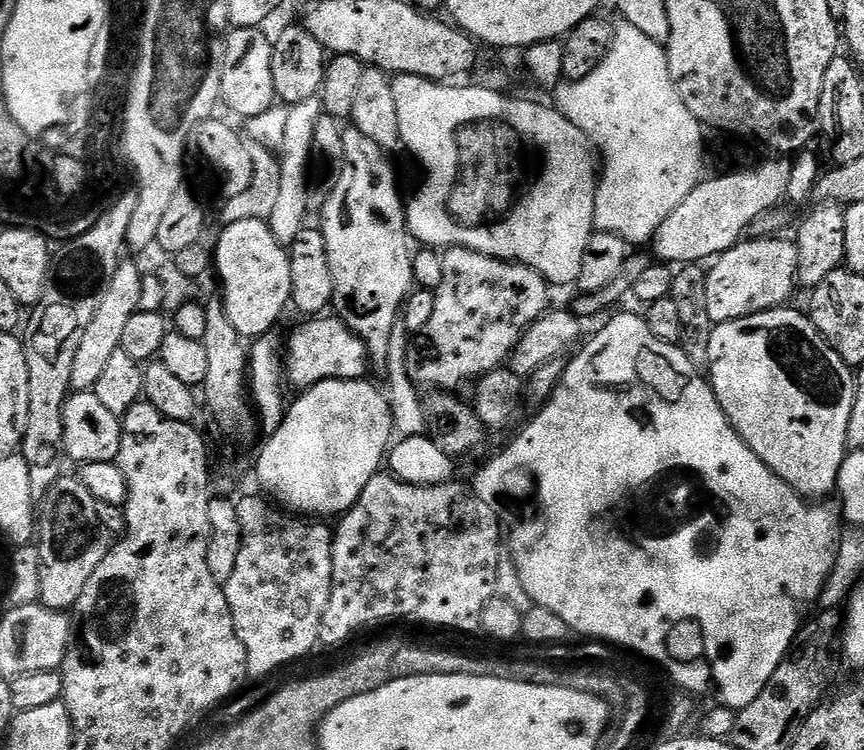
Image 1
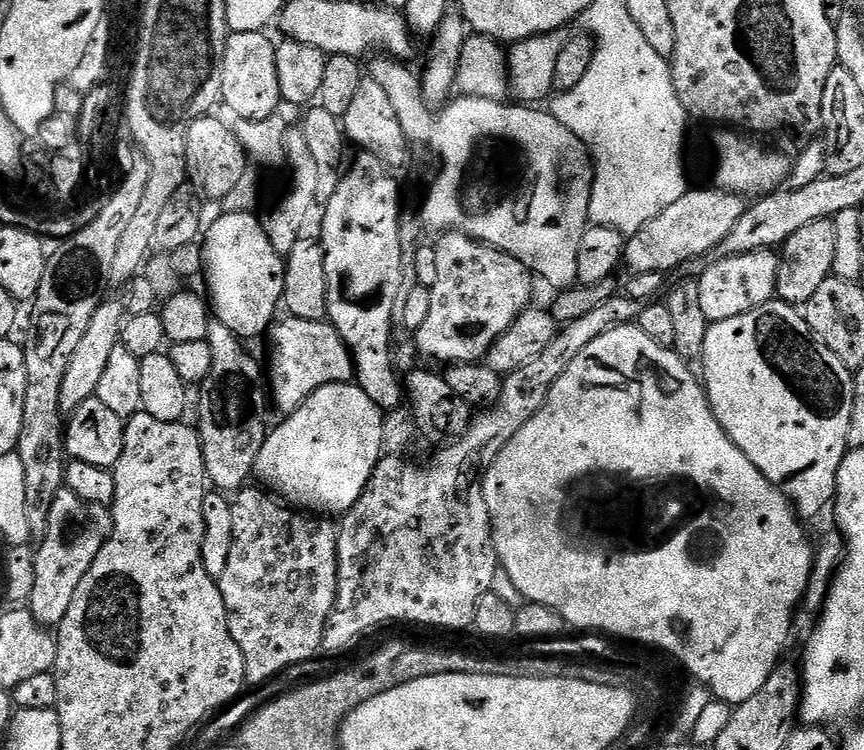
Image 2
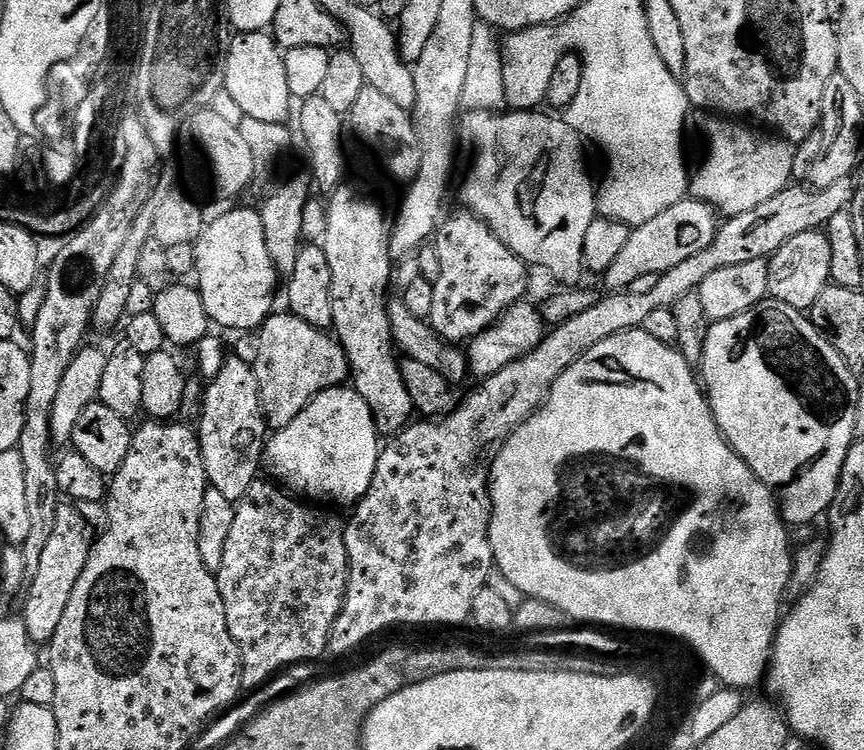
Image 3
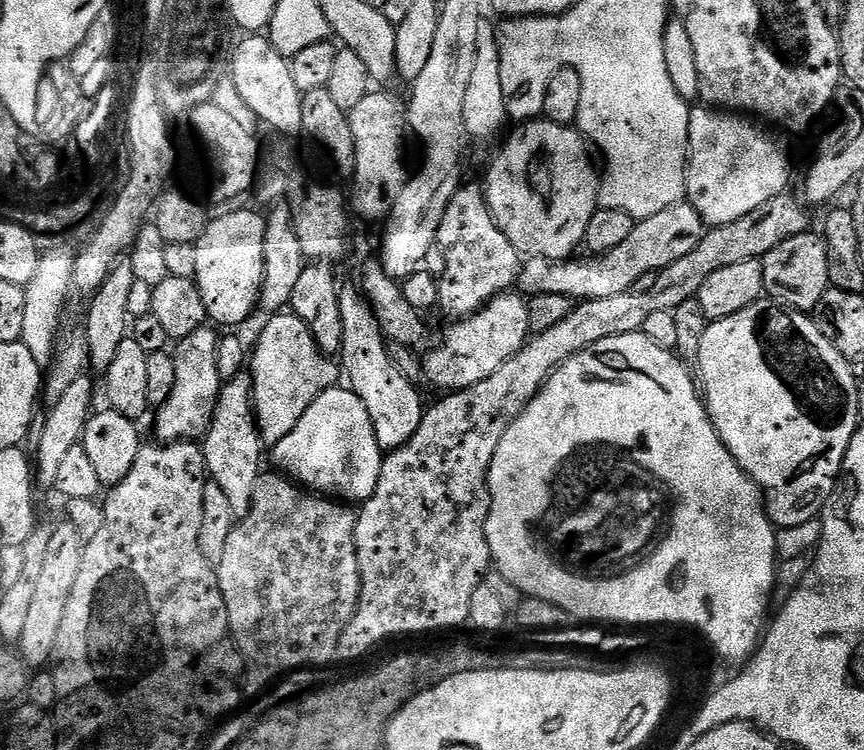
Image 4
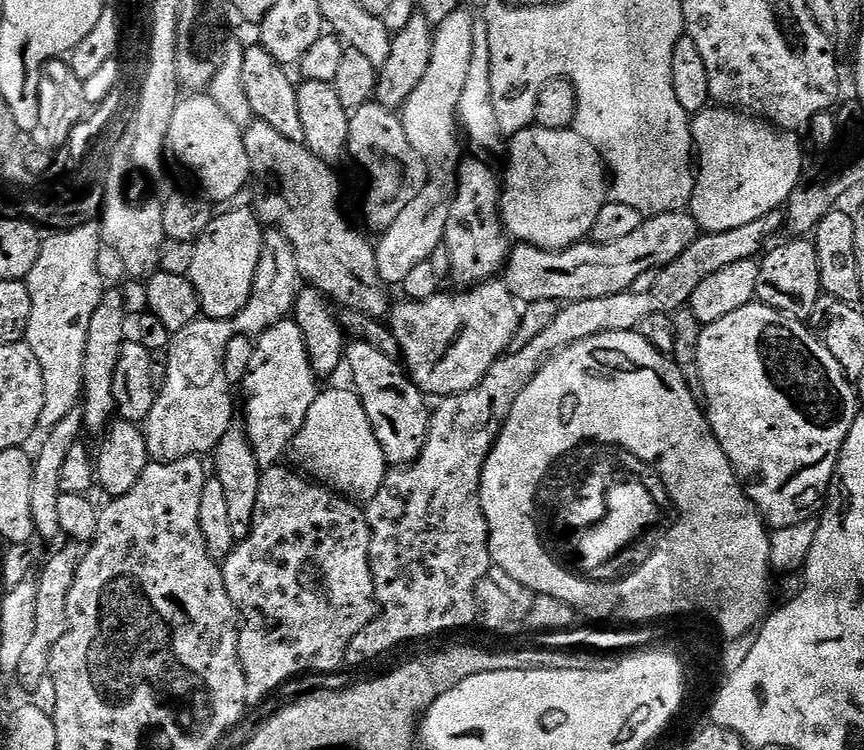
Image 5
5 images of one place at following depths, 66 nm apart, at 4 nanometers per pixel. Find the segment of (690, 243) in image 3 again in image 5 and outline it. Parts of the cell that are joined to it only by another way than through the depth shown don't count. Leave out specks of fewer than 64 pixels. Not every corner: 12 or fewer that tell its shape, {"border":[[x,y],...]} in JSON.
{"border":[[657,212],[618,242],[517,243],[502,279],[524,304],[631,290],[697,235]]}

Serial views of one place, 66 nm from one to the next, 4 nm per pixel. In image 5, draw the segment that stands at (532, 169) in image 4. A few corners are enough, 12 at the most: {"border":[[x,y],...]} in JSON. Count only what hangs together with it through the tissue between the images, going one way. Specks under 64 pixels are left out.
{"border":[[572,128],[507,141],[500,221],[559,250],[609,199],[600,151]]}

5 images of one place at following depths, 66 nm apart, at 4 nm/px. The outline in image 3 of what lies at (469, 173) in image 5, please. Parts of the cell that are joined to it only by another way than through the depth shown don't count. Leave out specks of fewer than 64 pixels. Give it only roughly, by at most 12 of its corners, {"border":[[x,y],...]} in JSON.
{"border":[[467,210],[434,233],[428,320],[471,342],[525,299],[529,265]]}

